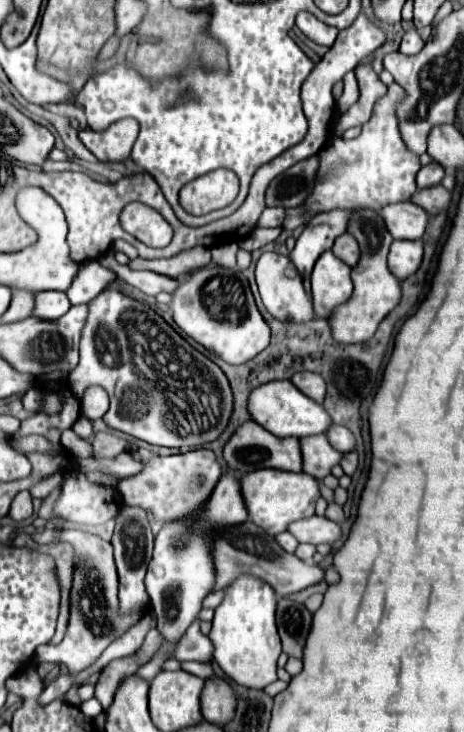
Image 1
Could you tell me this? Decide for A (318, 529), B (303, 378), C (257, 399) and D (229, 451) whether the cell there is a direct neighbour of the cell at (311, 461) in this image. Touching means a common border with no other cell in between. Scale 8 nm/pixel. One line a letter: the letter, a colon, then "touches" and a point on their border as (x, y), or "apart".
A: apart
B: apart
C: touches (310, 435)
D: touches (300, 455)

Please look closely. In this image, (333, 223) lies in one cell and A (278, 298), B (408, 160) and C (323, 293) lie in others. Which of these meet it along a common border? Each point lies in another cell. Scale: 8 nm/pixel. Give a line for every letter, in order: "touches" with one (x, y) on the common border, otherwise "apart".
A: touches (299, 273)
B: touches (335, 208)
C: touches (313, 268)

